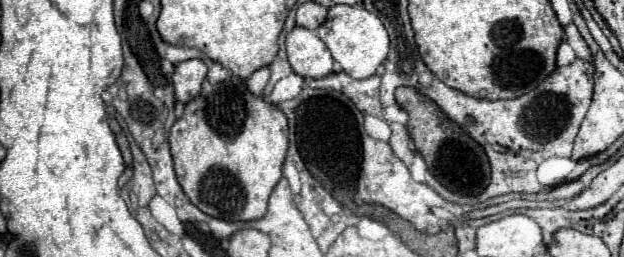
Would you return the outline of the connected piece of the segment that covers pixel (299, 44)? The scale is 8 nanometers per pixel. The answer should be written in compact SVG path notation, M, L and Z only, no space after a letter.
M293 27L293 31L287 35L285 45L291 69L301 77L319 79L331 73L345 72L331 57L325 43L311 29Z

